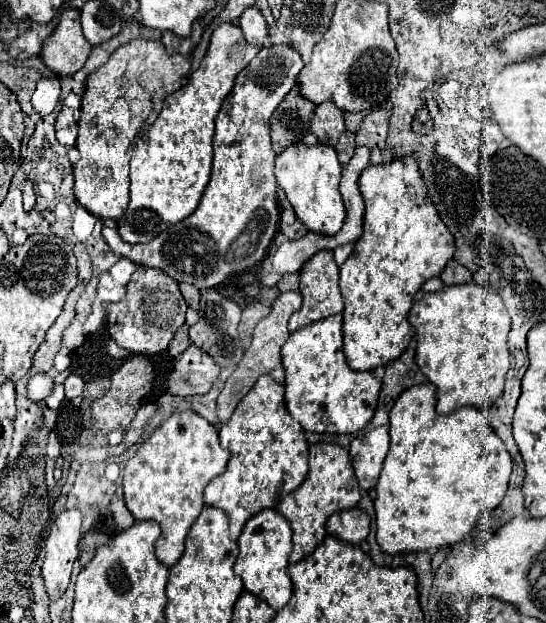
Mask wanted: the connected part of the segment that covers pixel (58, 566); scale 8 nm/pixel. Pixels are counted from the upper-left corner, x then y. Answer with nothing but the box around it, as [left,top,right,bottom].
[43,509,81,599]

